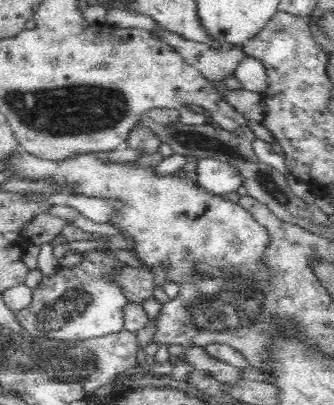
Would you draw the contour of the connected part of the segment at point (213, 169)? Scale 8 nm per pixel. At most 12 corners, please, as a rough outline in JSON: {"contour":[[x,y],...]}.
{"contour":[[198,159],[200,187],[217,195],[244,185],[239,170],[219,159]]}

